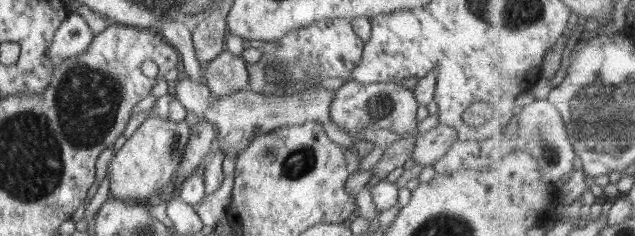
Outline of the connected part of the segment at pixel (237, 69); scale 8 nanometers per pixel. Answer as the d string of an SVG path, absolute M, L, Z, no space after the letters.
M227 49L204 65L204 76L214 97L241 92L249 81L246 63Z

